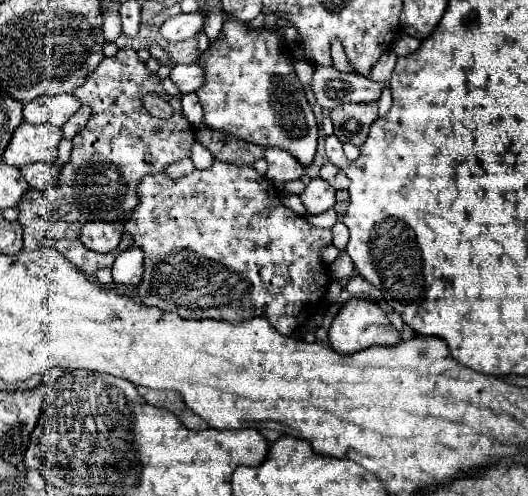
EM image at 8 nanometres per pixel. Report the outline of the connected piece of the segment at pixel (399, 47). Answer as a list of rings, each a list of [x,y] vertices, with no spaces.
[[[402,35],[402,37],[394,43],[392,51],[394,51],[396,55],[408,55],[408,53],[416,51],[418,47],[420,47],[420,41],[418,41],[418,39],[414,39],[414,37],[410,37],[410,35]]]

